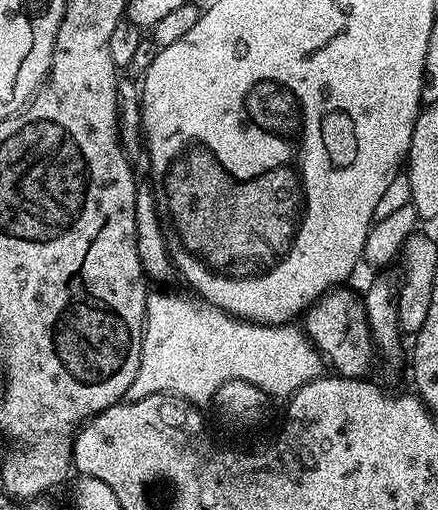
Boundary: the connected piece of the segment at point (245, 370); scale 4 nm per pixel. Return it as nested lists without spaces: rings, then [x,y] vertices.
[[[171,291],[152,292],[147,299],[147,323],[143,326],[143,346],[141,347],[141,367],[137,367],[137,379],[129,383],[126,400],[145,399],[154,393],[172,393],[184,397],[194,405],[203,407],[214,402],[215,393],[230,381],[248,381],[253,383],[268,398],[290,398],[305,383],[324,376],[325,362],[319,356],[318,349],[302,328],[294,329],[294,324],[257,325],[254,321],[245,321],[219,309],[210,302],[196,299],[194,296],[182,297]]]

